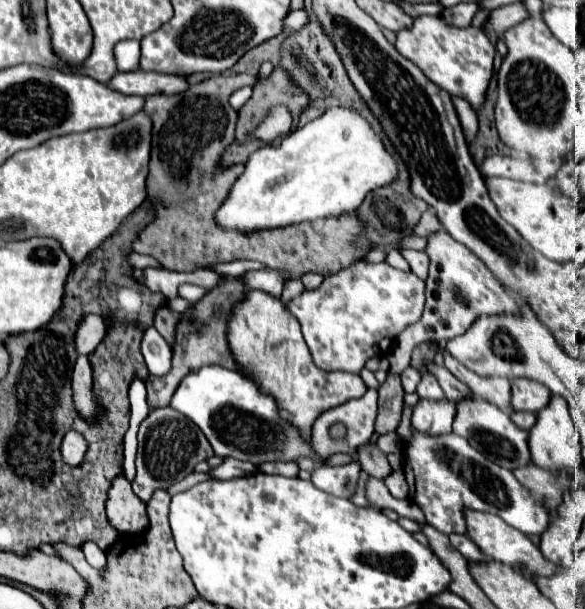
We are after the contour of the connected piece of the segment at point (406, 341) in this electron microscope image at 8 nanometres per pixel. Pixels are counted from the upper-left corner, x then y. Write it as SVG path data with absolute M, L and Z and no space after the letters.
M439 231L429 235L427 255L431 259L429 277L427 277L427 303L421 319L407 327L399 337L397 345L393 343L389 351L391 373L399 375L409 367L411 351L429 341L445 343L461 333L465 333L475 319L481 315L517 315L519 305L517 299L495 279L495 275L485 267L481 259L477 259L465 245L457 243L447 231Z

